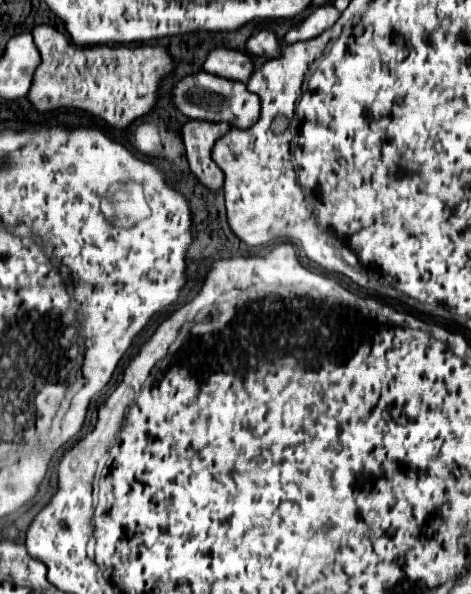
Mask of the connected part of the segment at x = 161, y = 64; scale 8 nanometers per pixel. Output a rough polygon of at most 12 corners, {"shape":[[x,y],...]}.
{"shape":[[33,28],[27,98],[125,130],[177,70],[161,46],[75,48]]}

